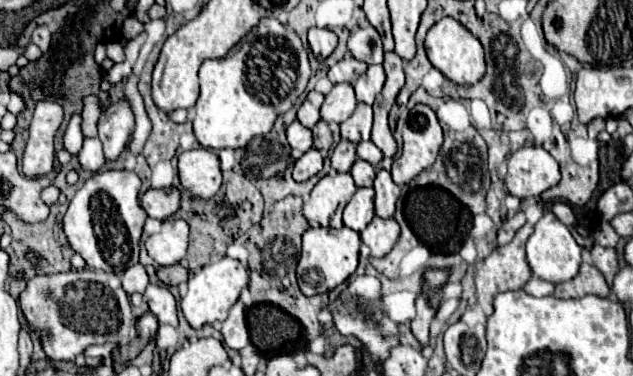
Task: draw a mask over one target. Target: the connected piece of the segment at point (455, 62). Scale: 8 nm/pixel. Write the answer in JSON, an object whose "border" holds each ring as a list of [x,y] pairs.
{"border":[[[440,19],[438,23],[434,23],[426,35],[426,41],[424,41],[424,47],[426,47],[426,55],[430,59],[430,63],[442,71],[442,75],[458,85],[464,85],[464,83],[478,83],[482,77],[484,77],[484,71],[486,71],[486,63],[484,63],[484,49],[480,45],[480,41],[468,33],[460,23],[456,23],[456,19]]]}

